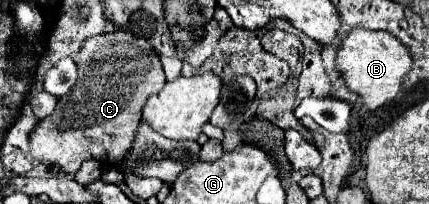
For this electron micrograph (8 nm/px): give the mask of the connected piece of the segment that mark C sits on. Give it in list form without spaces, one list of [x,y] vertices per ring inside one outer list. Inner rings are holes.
[[[116,30],[112,34],[100,34],[88,38],[80,52],[74,56],[78,66],[78,80],[68,94],[58,98],[58,104],[50,116],[40,120],[30,134],[30,152],[28,158],[46,166],[60,166],[66,174],[76,174],[80,164],[86,160],[108,162],[122,172],[126,154],[132,150],[134,138],[140,126],[140,110],[144,108],[150,94],[158,92],[164,84],[164,70],[154,48],[144,38],[134,38],[130,32]]]

